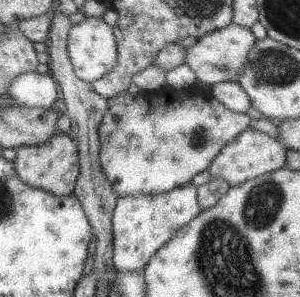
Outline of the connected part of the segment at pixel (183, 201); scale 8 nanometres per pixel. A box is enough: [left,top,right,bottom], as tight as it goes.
[112,182,203,272]

